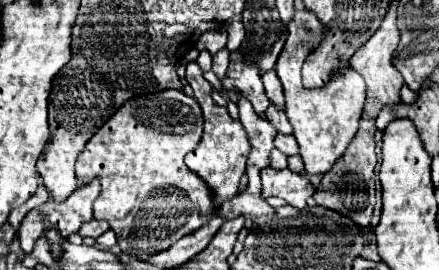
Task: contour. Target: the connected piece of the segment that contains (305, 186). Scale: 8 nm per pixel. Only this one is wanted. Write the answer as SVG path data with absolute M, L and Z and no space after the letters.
M264 167L260 171L262 175L262 197L282 197L286 199L288 205L304 209L306 207L306 199L314 193L314 185L298 173L292 173L290 169L272 169L272 167Z

